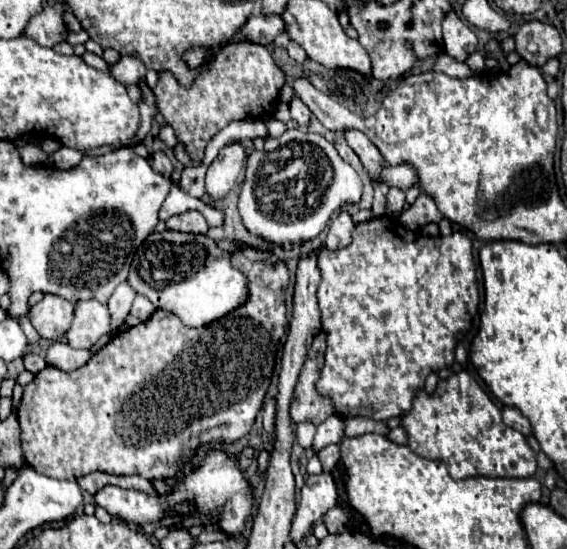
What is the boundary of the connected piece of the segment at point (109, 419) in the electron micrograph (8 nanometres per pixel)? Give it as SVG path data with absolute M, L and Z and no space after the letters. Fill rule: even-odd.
M239 245L239 249L231 253L231 265L235 265L235 269L239 269L241 273L247 273L247 289L249 289L247 301L239 309L235 309L235 313L227 313L227 317L221 317L219 321L213 321L211 325L203 325L199 329L187 329L179 321L179 317L175 317L173 313L155 311L147 321L139 323L137 327L131 327L129 331L115 335L83 367L69 371L69 373L65 373L57 367L45 367L41 373L37 373L35 379L23 387L23 399L17 407L17 419L21 425L21 449L23 449L25 463L31 469L35 469L37 473L43 473L43 475L55 477L55 479L71 479L71 475L75 479L81 479L93 471L103 471L103 473L111 473L111 475L141 475L149 481L169 479L169 477L177 475L177 471L179 471L181 453L195 453L195 449L201 443L209 443L209 441L233 443L235 439L241 439L243 435L247 435L263 405L263 397L269 389L273 367L275 367L277 347L285 333L285 323L287 323L285 291L289 285L289 273L287 273L287 265L277 255L273 255L271 251L261 251L261 249L253 249L247 245Z

